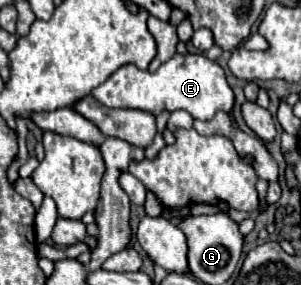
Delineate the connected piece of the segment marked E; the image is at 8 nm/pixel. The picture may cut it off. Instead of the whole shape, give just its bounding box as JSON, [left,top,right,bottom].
[92,53,234,121]

